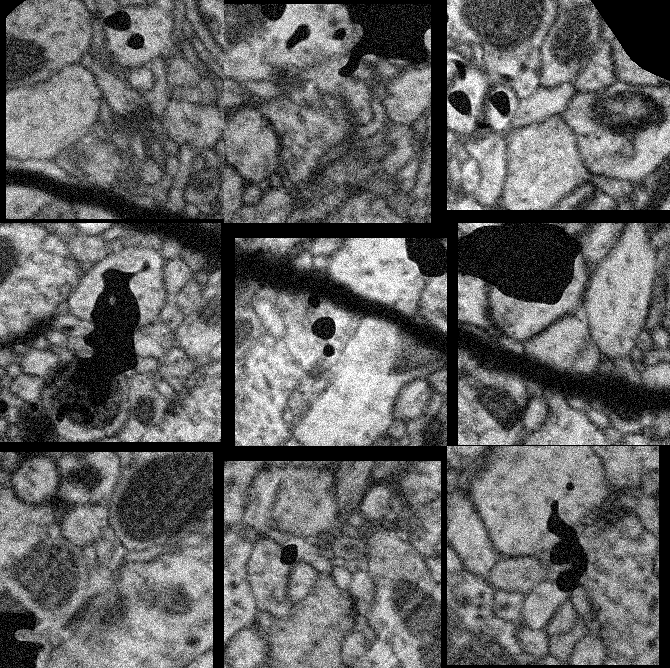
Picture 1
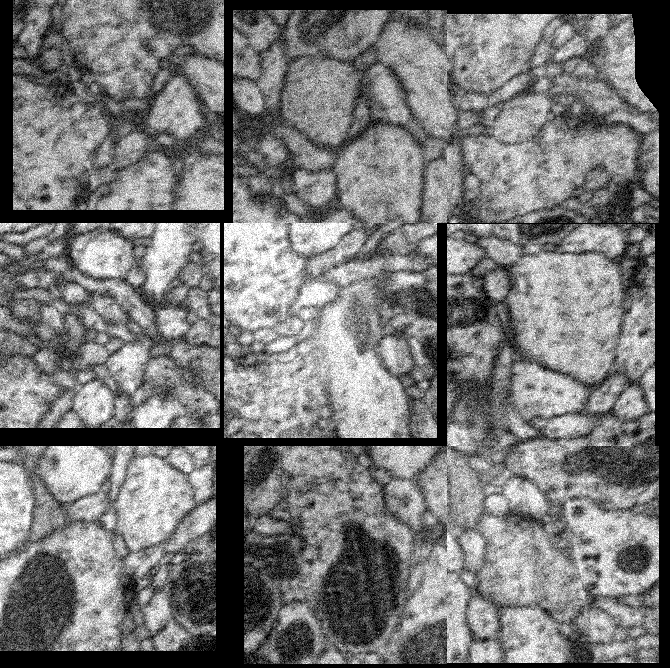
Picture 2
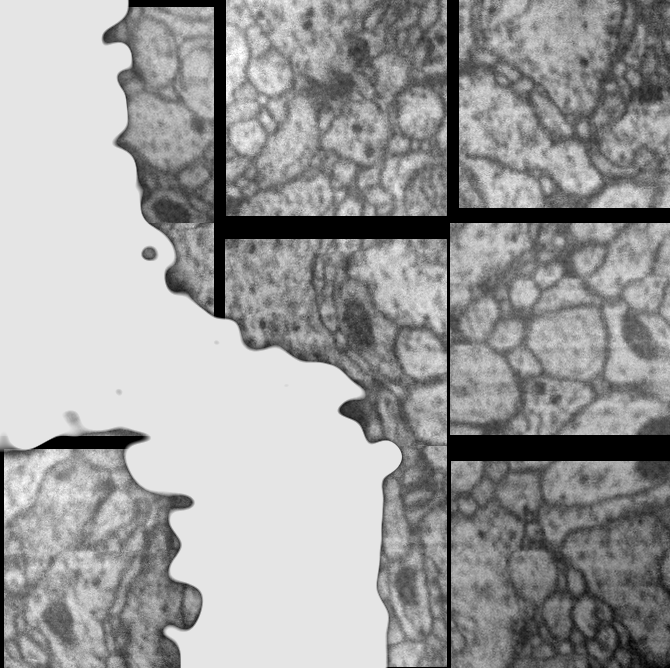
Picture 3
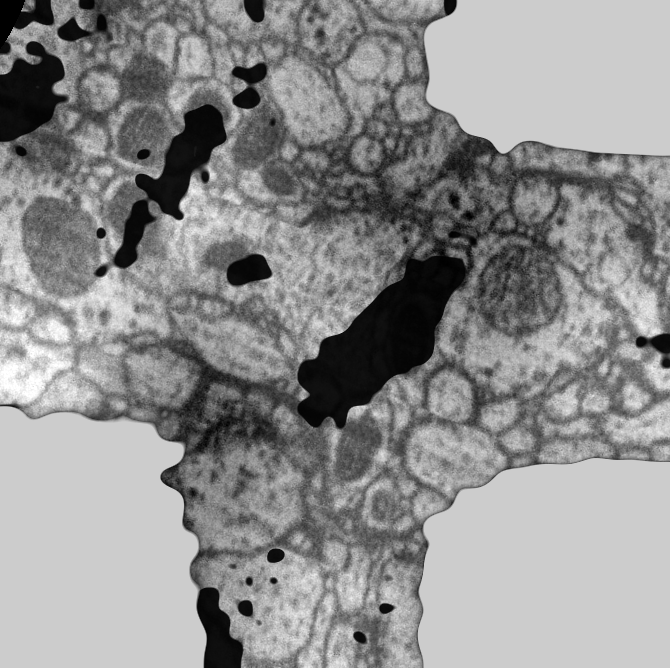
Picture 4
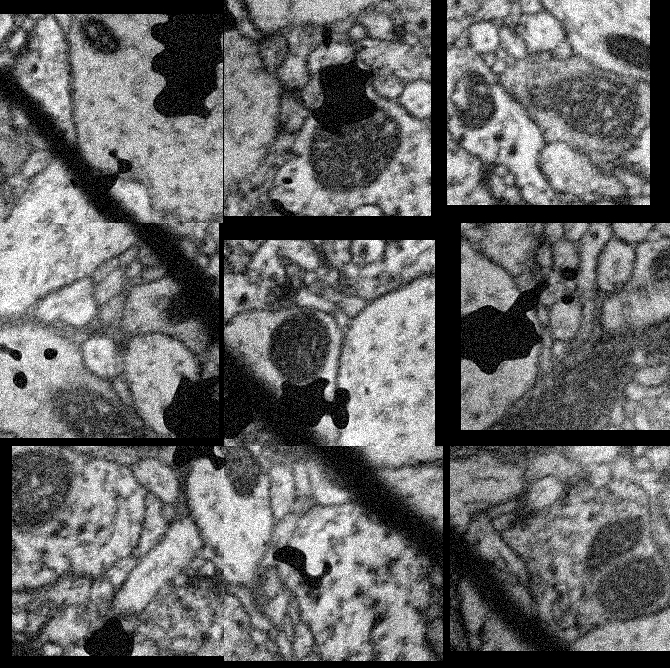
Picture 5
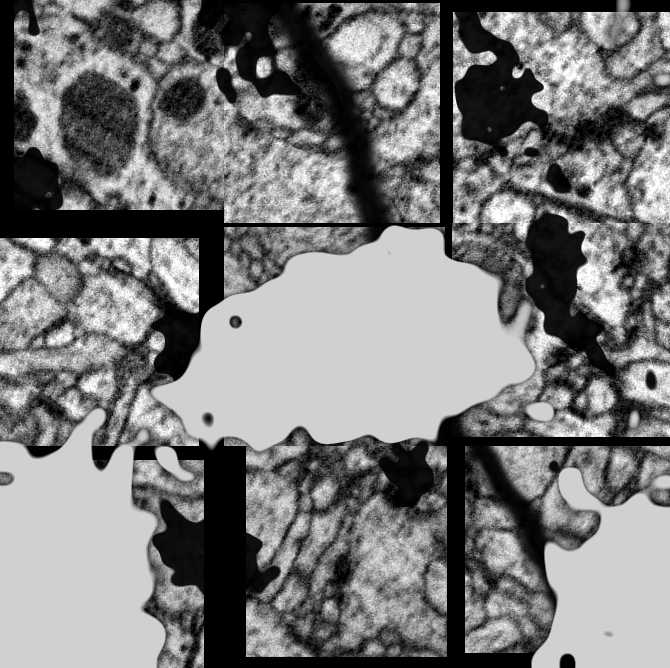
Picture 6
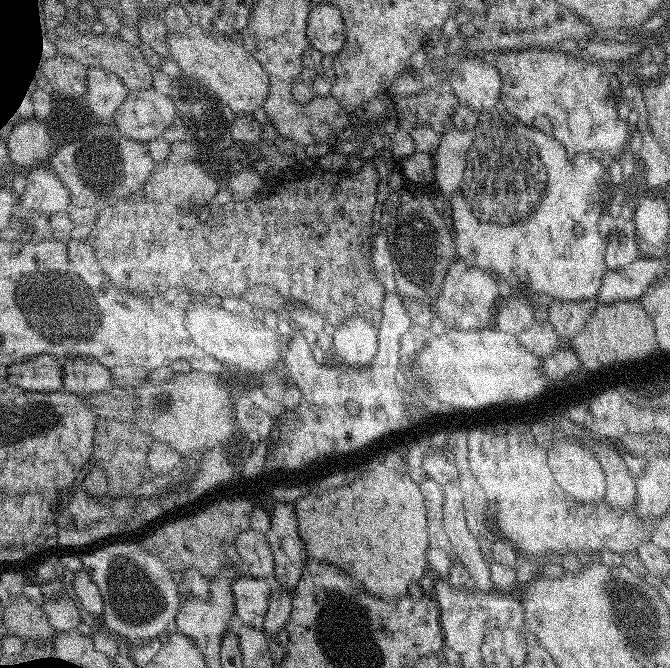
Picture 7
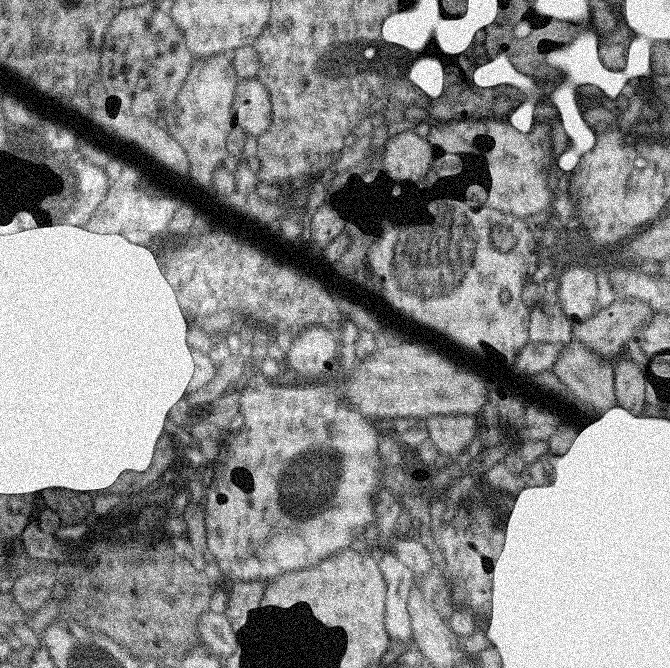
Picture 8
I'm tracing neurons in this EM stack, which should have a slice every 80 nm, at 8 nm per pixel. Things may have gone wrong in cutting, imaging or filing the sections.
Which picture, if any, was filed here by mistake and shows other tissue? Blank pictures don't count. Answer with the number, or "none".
5

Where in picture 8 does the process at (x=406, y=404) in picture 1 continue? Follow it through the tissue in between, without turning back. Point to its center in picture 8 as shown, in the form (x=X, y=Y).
(x=316, y=351)

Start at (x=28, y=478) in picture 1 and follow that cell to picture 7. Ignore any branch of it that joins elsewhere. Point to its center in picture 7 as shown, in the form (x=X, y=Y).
(x=30, y=143)

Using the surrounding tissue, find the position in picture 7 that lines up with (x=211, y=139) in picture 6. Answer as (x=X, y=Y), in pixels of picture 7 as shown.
(x=163, y=260)

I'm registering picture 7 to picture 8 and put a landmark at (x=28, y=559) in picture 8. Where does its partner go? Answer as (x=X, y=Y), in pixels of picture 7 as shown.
(x=78, y=516)

